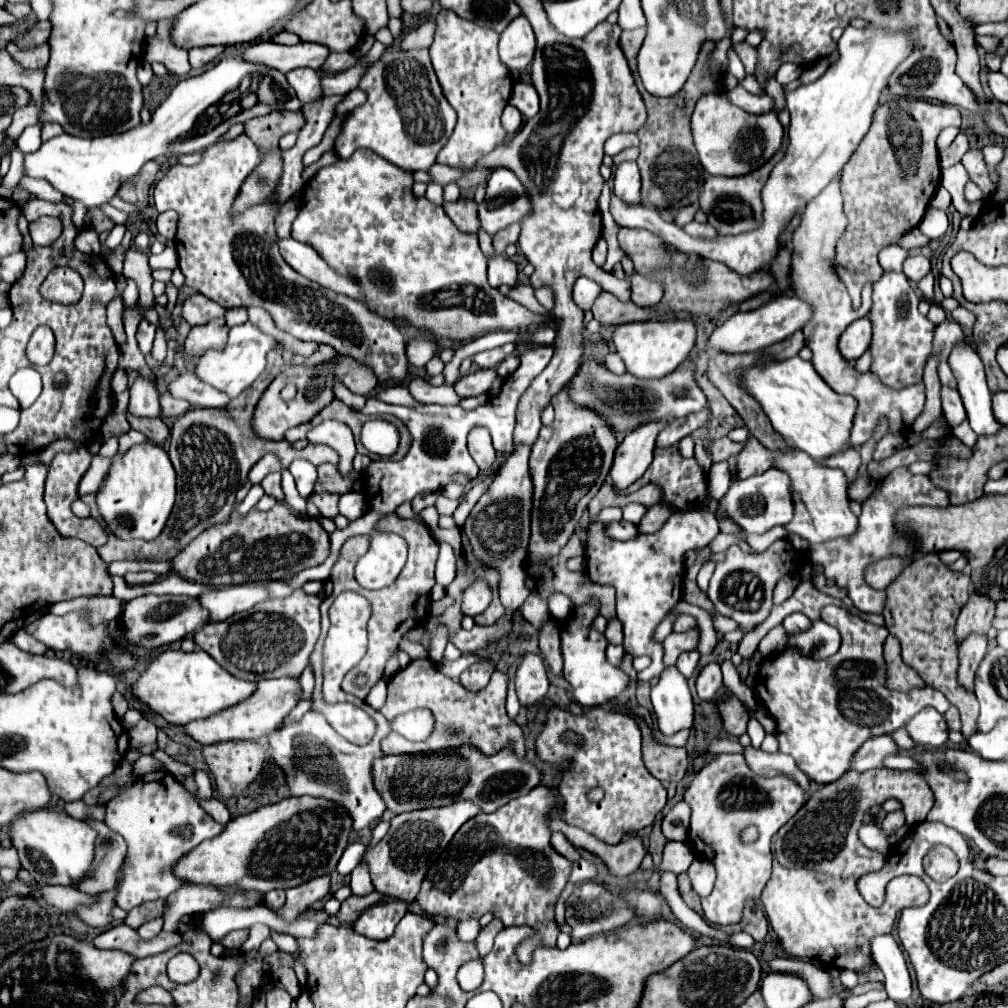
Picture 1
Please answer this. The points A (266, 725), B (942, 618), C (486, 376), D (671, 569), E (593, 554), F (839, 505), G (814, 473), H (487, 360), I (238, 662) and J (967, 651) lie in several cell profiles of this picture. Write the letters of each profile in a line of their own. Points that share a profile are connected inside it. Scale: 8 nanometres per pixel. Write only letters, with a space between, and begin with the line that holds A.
A
B
C
D E
F G
H
I
J

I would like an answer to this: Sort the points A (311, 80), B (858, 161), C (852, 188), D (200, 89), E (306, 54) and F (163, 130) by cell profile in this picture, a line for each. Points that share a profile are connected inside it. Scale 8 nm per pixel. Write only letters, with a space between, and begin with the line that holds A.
A
B C
D F
E

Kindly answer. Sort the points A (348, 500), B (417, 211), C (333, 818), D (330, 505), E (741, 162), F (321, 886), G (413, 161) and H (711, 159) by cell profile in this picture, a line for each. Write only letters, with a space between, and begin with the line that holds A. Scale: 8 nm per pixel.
A
B
C
D
E H
F
G

